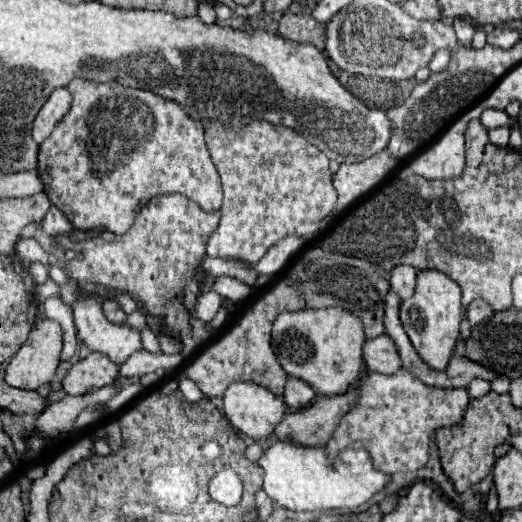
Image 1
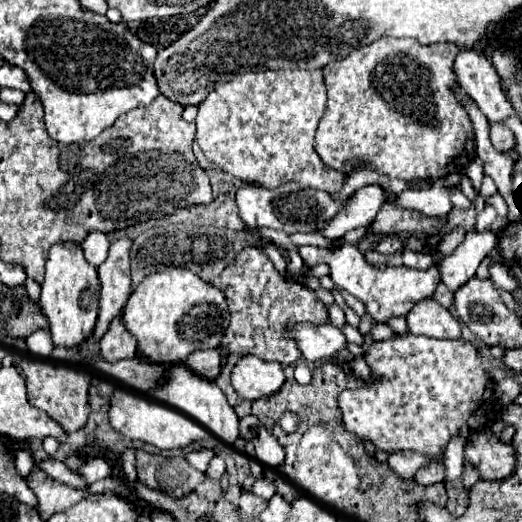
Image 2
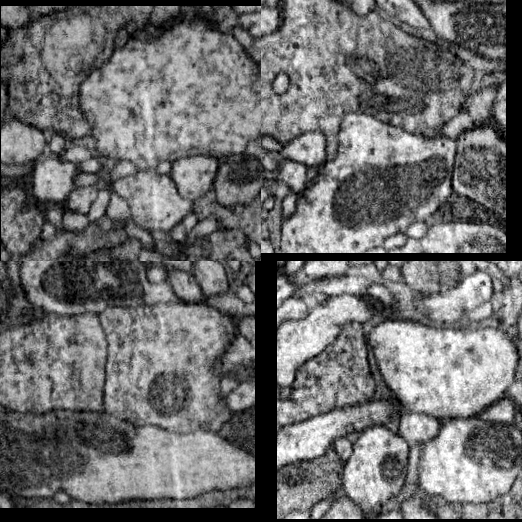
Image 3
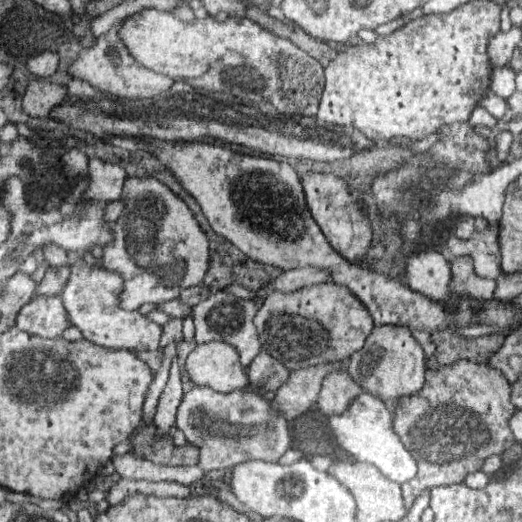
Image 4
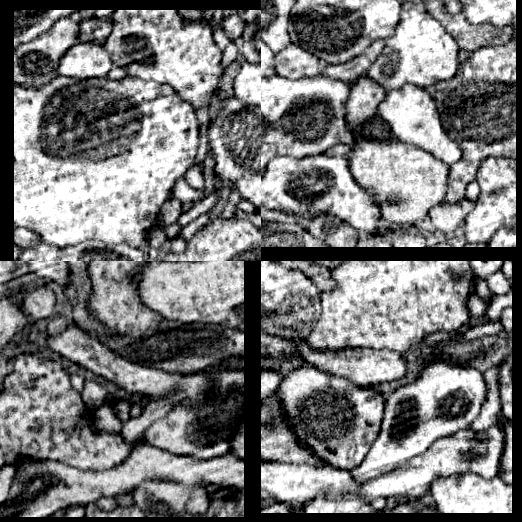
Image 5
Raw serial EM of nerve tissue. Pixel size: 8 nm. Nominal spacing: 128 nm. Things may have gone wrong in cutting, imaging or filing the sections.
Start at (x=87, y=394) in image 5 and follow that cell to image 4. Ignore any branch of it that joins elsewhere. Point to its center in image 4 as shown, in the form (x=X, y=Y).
(x=106, y=180)

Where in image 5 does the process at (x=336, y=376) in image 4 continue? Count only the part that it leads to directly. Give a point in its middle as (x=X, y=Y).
(x=366, y=96)

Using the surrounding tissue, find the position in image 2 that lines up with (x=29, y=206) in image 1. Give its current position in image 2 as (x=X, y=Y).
(x=499, y=163)

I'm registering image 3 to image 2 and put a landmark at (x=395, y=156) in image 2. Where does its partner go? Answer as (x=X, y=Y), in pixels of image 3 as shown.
(x=166, y=317)

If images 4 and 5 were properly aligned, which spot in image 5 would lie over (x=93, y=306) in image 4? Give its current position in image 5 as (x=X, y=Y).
(x=137, y=43)

